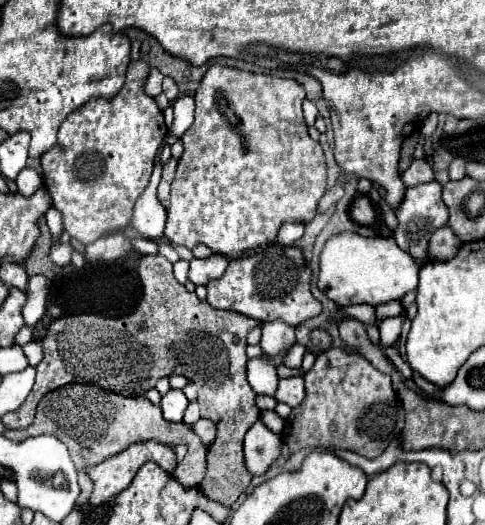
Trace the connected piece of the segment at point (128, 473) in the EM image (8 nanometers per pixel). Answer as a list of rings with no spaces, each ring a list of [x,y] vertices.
[[[156,440],[132,444],[132,446],[128,446],[124,452],[112,456],[112,458],[104,460],[100,466],[88,470],[90,478],[94,480],[94,492],[92,492],[92,496],[90,496],[90,506],[100,506],[100,504],[108,502],[110,498],[118,496],[124,488],[130,486],[130,482],[132,482],[134,474],[138,472],[138,468],[140,468],[142,464],[146,464],[146,462],[156,462],[156,464],[158,464],[160,468],[164,468],[166,472],[174,472],[176,464],[178,464],[174,450],[172,450],[170,446],[166,446],[166,444],[160,444],[160,442],[156,442]]]

